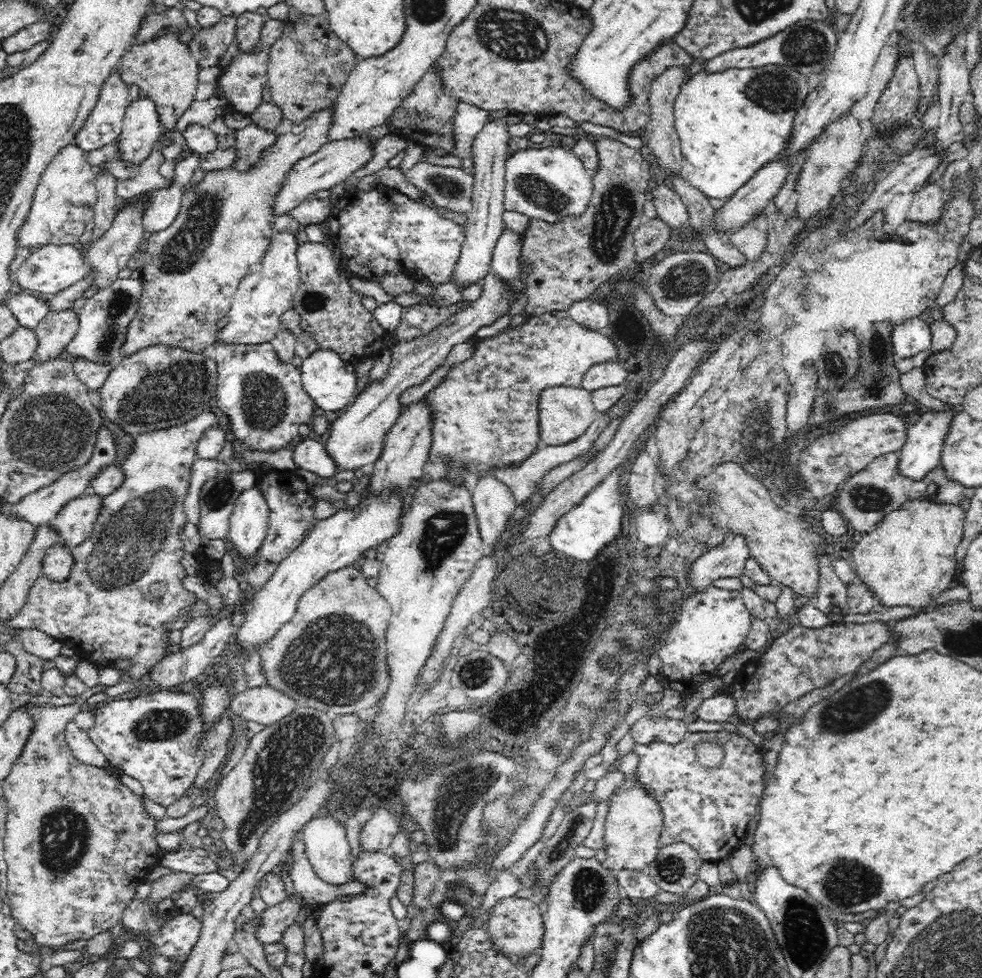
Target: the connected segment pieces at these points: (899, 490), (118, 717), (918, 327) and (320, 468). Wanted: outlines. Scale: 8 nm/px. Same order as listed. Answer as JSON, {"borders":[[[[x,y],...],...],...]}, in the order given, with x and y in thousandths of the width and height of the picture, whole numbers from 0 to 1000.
{"borders":[[[[905,462],[891,467],[886,474],[876,483],[864,489],[854,500],[853,521],[864,536],[871,542],[888,543],[906,524],[919,519],[919,515],[926,511],[943,510],[957,515],[978,517],[982,513],[982,498],[975,491],[968,489],[961,475],[957,474],[947,480],[938,489],[923,487],[918,483],[914,462]]],[[[166,704],[147,713],[111,715],[97,723],[96,731],[98,739],[96,744],[89,746],[90,754],[117,788],[134,793],[145,802],[147,813],[170,825],[193,808],[209,776],[209,769],[204,762],[210,751],[208,729],[205,716],[200,714],[198,709],[192,709],[190,706],[187,708],[186,706]]],[[[930,324],[914,331],[907,339],[910,361],[915,366],[929,366],[948,356],[949,340],[945,329]]],[[[312,446],[296,461],[296,467],[302,479],[320,483],[324,487],[334,489],[344,484],[341,472],[333,465],[331,455],[321,446]]]]}

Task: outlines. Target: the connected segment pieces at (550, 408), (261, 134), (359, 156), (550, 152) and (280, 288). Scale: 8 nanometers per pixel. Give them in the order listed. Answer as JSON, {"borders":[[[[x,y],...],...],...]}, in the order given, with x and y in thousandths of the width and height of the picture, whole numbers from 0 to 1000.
{"borders":[[[[563,396],[551,402],[549,409],[549,437],[551,450],[560,456],[578,454],[593,446],[608,428],[609,420],[602,401],[595,397]]],[[[257,126],[251,129],[251,132],[241,134],[234,142],[241,154],[238,166],[236,166],[237,169],[244,170],[246,174],[260,169],[264,158],[269,152],[279,148],[283,139],[285,138],[281,135],[265,132]]],[[[358,141],[330,147],[318,160],[303,164],[298,175],[291,180],[291,187],[279,204],[279,217],[282,221],[294,219],[311,202],[320,199],[324,194],[336,194],[352,186],[353,182],[368,174],[381,160],[381,145],[377,141]]],[[[560,149],[518,157],[514,166],[514,215],[525,216],[560,229],[588,223],[597,217],[605,196],[604,180],[582,154]]],[[[287,236],[278,241],[274,257],[267,266],[267,274],[245,285],[235,307],[232,331],[223,336],[220,349],[234,352],[267,352],[276,348],[287,337],[286,323],[298,315],[299,301],[305,290],[302,255],[310,243],[305,239]]]]}

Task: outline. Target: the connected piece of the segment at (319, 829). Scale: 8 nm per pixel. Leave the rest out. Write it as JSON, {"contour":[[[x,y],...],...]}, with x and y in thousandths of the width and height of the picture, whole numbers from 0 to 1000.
{"contour":[[[323,833],[316,837],[308,847],[305,855],[302,855],[308,862],[315,877],[315,881],[330,902],[338,906],[348,906],[358,902],[360,898],[358,871],[354,858],[352,858],[352,848],[337,834],[327,835]]]}

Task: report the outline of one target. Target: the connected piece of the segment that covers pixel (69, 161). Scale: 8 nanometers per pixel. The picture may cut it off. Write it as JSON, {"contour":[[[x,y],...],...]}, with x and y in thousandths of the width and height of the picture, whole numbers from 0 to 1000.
{"contour":[[[73,147],[63,151],[51,165],[39,186],[29,221],[16,238],[19,256],[34,252],[75,251],[91,234],[100,197],[99,180],[94,177],[94,170],[88,161],[87,154]]]}

